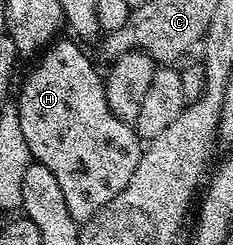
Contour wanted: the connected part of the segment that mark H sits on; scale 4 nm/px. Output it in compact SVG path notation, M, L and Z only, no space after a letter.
M74 40L62 41L51 42L37 55L35 62L38 63L27 72L22 87L19 90L17 87L16 105L20 129L24 132L24 140L28 140L31 159L56 176L60 192L64 192L64 204L68 204L68 212L72 212L75 222L85 224L88 219L99 214L116 195L124 192L128 180L132 180L132 172L136 172L136 164L144 146L131 123L121 122L112 116L103 75L100 70L98 74L93 60L81 50L83 47Z

